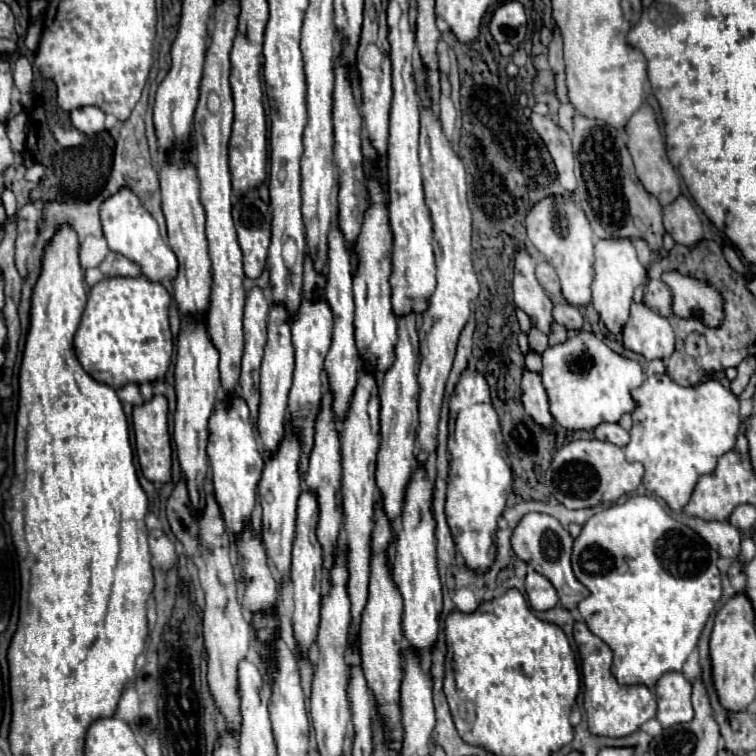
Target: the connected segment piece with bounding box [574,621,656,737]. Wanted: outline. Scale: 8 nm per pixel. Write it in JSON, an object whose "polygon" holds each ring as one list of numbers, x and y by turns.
{"polygon":[[578,621,574,625,574,641,578,645,580,657,582,657,582,675,584,675,584,709,590,733,594,735,606,735,606,737,624,737,638,727,656,717,656,699,654,693,644,685,620,685,614,675,610,673,612,667,612,649,592,635,586,627,586,623]]}

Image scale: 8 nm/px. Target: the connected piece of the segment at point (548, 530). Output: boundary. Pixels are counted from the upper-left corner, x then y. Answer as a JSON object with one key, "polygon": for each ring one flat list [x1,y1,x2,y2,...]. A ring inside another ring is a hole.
{"polygon":[[526,513,512,531,512,549,514,549,516,557,526,561,540,575,544,575,546,579,552,581,554,589,558,591,560,605,566,609,574,609,588,595,588,589,572,575,572,567,570,567,572,543,574,543,574,539,562,527,562,523,558,523,558,519,554,519,552,515,546,515,546,513],[552,535,556,535,556,541,550,541]]}

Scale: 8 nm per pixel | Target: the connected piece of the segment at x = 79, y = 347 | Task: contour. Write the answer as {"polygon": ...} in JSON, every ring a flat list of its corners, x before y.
{"polygon":[[106,277,90,287,88,303,74,335,74,351,84,371,96,381,116,389,126,383,152,383,165,375,172,361,172,334,166,319,166,303,170,305,171,300,162,283,152,283,146,277]]}

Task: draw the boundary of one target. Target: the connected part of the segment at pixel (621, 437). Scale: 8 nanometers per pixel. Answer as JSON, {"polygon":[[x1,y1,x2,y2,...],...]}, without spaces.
{"polygon":[[600,423,596,429,594,429,594,435,596,439,600,441,610,441,618,447,626,447,628,443,628,431,624,431,618,423]]}

